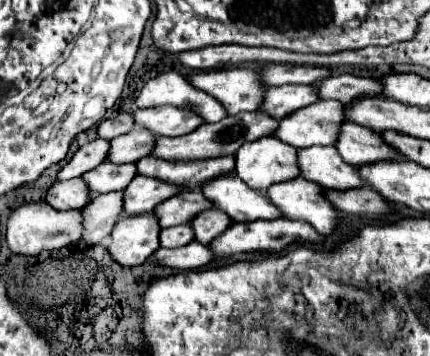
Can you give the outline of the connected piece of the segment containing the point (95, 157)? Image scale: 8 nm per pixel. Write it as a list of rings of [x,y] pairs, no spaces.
[[[95,139],[91,143],[85,143],[73,155],[73,159],[59,171],[59,175],[57,175],[59,181],[81,177],[83,173],[95,169],[99,163],[103,163],[107,159],[107,147],[109,147],[107,139]]]

